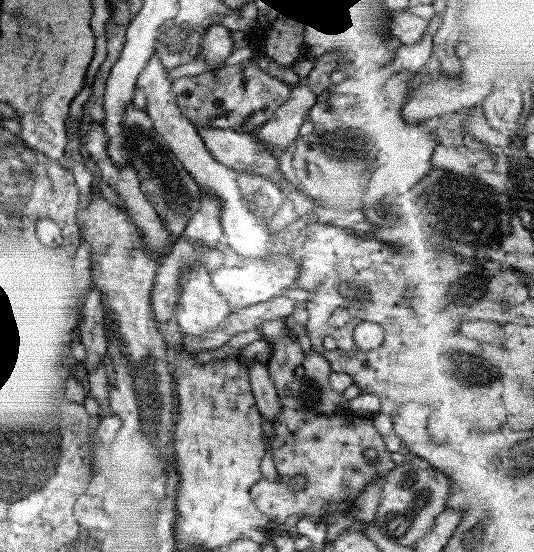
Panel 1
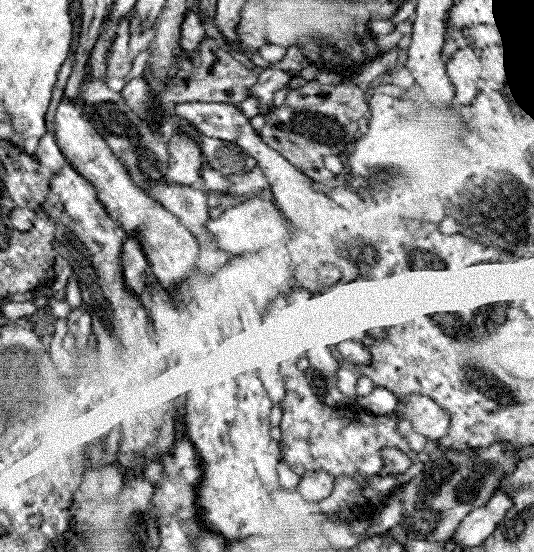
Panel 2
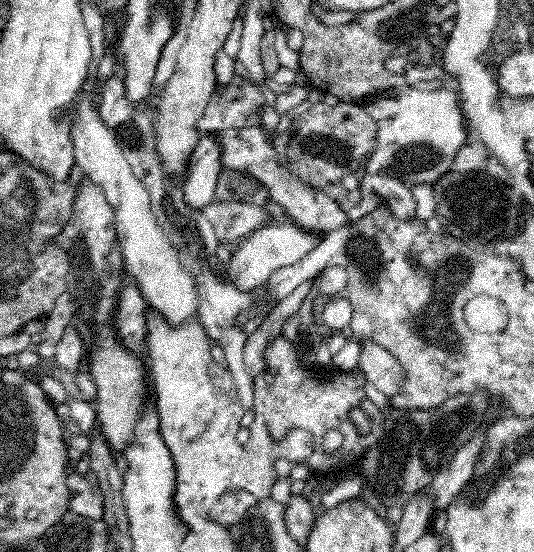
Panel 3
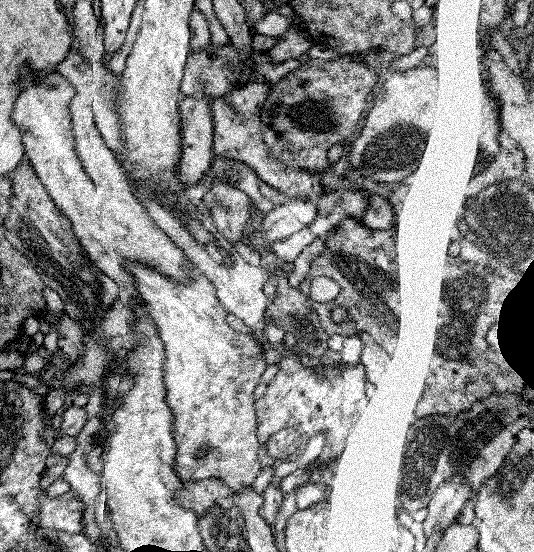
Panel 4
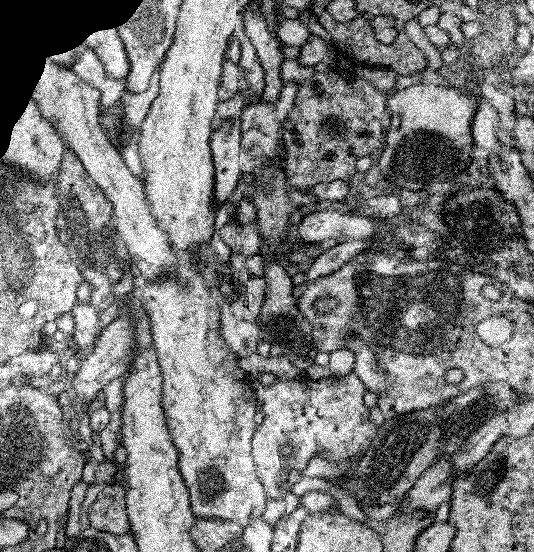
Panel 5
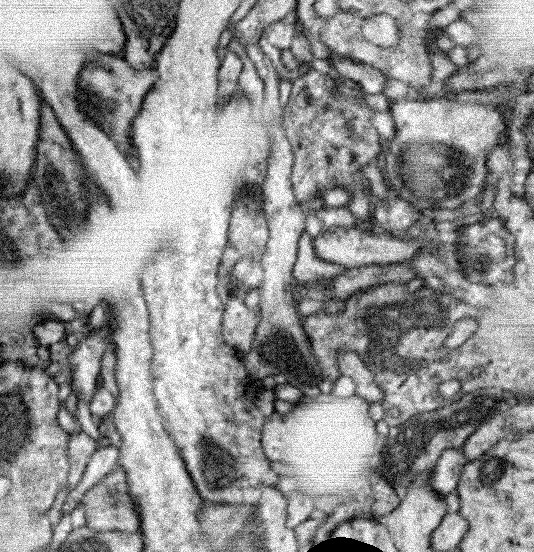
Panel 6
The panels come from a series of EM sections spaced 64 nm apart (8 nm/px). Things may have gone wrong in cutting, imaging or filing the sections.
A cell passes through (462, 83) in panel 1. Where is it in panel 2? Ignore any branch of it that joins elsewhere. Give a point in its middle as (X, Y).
(471, 71)

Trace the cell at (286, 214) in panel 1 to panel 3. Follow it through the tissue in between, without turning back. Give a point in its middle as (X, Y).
(229, 220)

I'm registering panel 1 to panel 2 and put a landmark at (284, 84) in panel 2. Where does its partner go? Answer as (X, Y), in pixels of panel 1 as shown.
(313, 100)

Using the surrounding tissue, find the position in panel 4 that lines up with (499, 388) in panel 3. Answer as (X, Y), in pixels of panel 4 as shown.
(522, 403)

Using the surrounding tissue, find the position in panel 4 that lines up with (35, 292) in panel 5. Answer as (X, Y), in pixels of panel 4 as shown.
(4, 293)

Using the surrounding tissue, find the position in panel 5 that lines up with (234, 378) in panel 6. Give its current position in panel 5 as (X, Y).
(234, 382)

